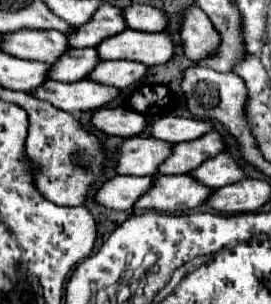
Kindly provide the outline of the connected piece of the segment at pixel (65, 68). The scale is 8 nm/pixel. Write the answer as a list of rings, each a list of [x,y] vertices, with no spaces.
[[[88,47],[88,49],[72,49],[68,51],[68,55],[64,55],[64,59],[60,59],[60,63],[50,65],[48,69],[48,77],[56,79],[56,81],[80,81],[84,79],[96,65],[100,63],[96,49]]]

